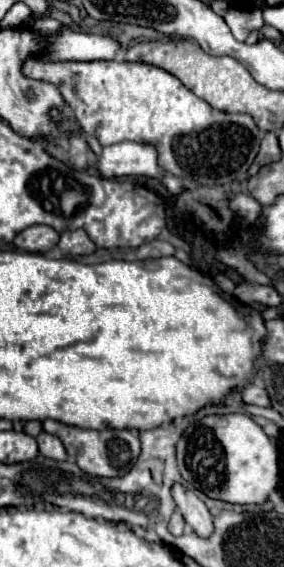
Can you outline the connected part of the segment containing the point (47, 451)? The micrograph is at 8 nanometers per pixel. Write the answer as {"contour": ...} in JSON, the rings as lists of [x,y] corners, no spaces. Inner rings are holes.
{"contour":[[[41,431],[37,435],[37,443],[39,443],[39,451],[49,457],[49,459],[57,459],[57,461],[65,461],[67,459],[67,451],[61,443],[59,437],[47,433],[47,431]]]}

